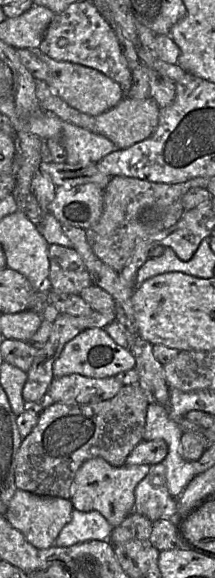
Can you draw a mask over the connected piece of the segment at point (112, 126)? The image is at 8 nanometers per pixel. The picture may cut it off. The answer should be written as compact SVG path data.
M44 81L34 83L35 97L40 108L52 112L62 120L100 134L114 143L118 149L124 149L150 137L158 125L160 108L150 96L145 99L124 97L115 107L96 116L82 113L59 98Z

